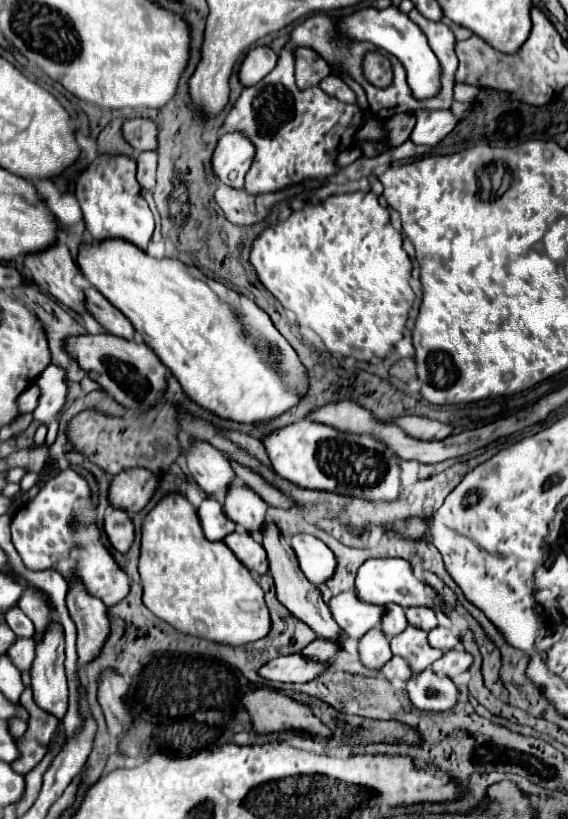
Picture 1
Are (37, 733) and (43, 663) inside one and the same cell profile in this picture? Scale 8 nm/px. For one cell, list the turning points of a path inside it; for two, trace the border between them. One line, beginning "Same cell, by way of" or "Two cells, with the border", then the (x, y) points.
Two cells, with the border (31, 685), (36, 704), (42, 710), (46, 710), (47, 713), (53, 714), (55, 719), (59, 719)

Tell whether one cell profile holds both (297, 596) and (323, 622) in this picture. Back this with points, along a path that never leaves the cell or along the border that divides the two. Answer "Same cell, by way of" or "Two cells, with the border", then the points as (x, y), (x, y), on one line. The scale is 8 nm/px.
Same cell, by way of (321, 623)

